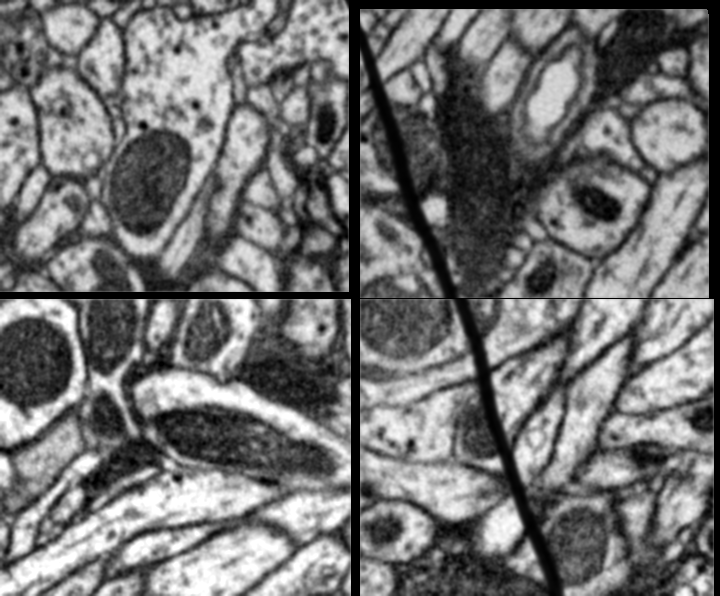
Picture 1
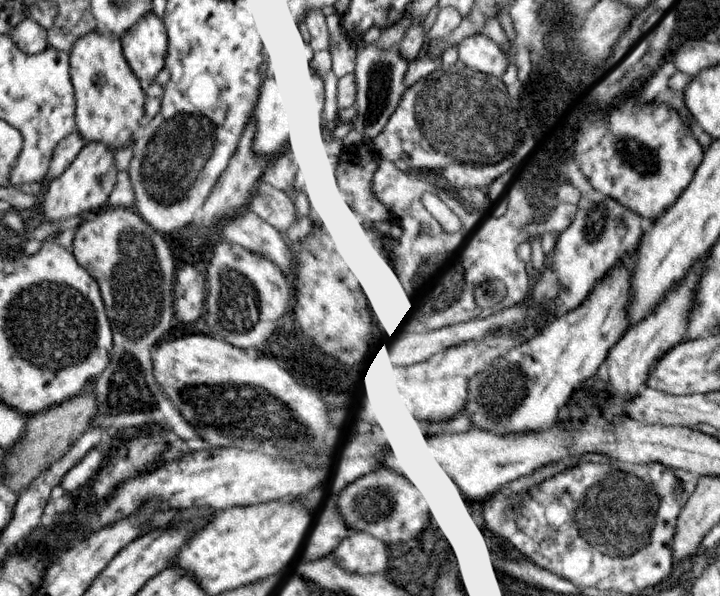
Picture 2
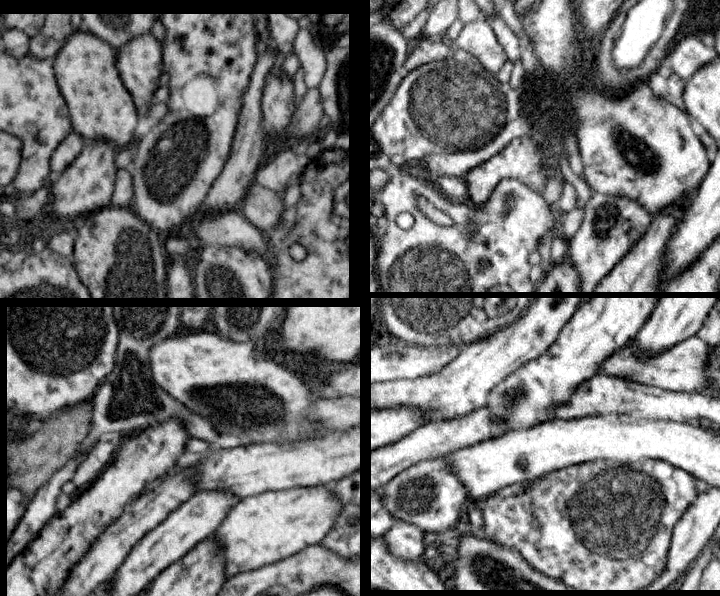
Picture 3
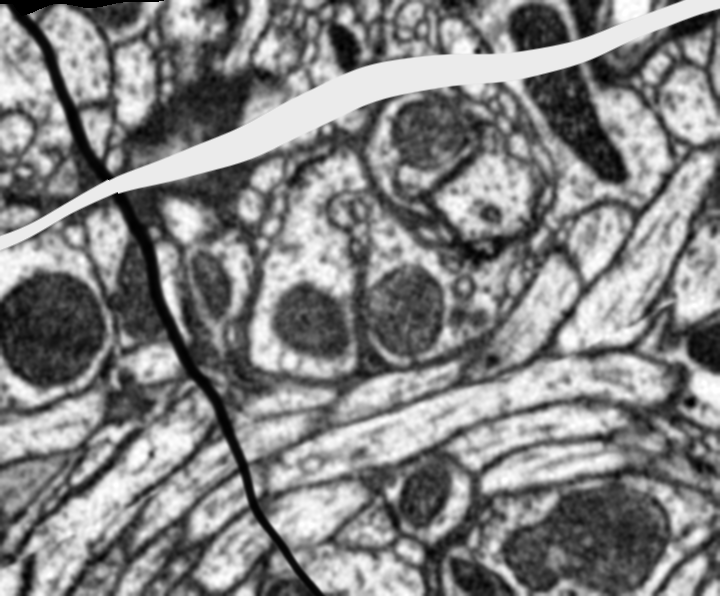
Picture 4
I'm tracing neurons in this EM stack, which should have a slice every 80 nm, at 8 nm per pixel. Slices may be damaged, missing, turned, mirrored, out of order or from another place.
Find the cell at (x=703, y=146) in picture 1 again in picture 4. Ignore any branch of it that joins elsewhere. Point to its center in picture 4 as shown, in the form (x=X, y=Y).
(x=686, y=107)

